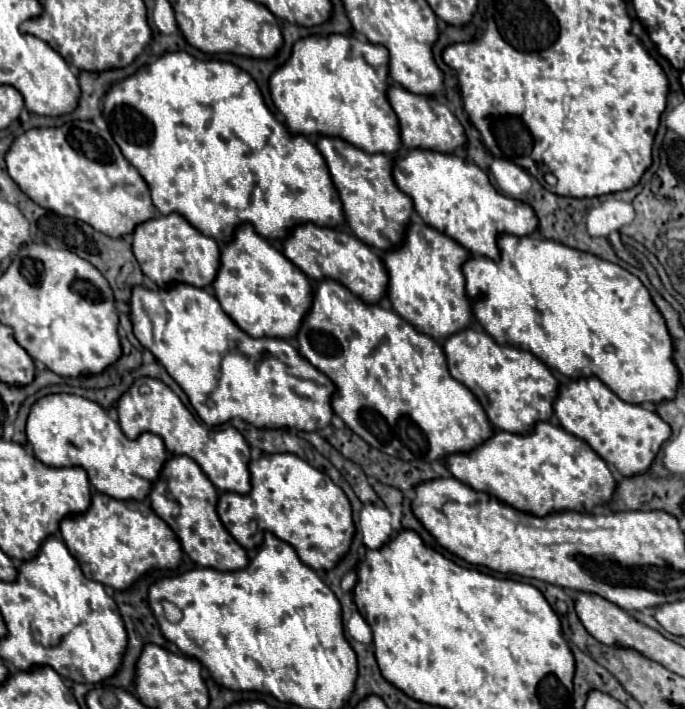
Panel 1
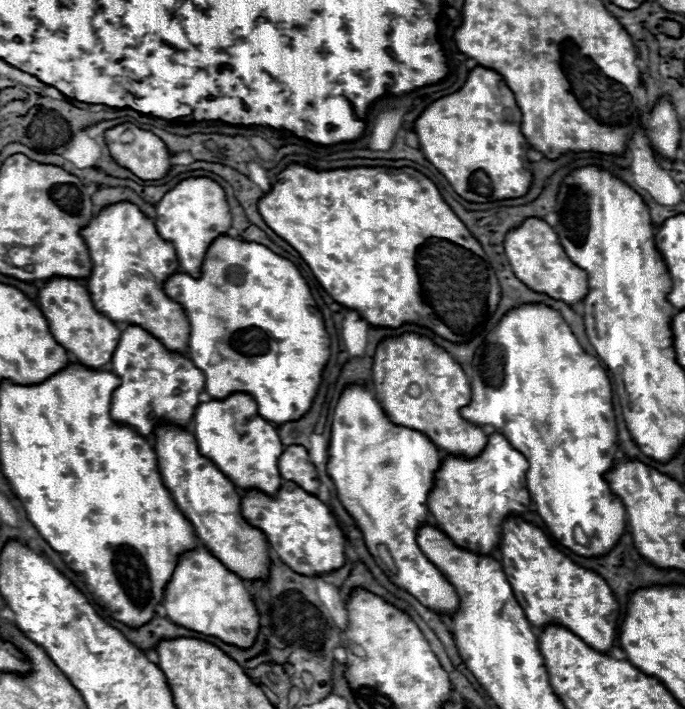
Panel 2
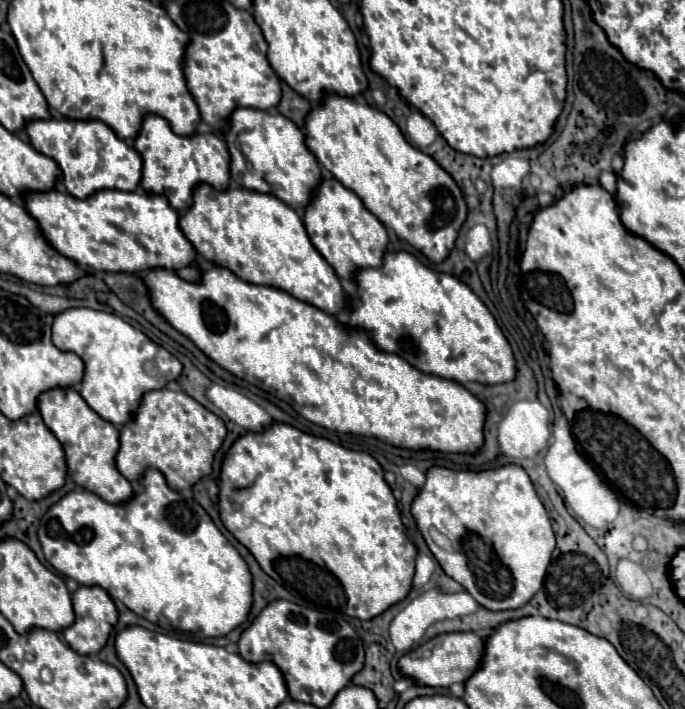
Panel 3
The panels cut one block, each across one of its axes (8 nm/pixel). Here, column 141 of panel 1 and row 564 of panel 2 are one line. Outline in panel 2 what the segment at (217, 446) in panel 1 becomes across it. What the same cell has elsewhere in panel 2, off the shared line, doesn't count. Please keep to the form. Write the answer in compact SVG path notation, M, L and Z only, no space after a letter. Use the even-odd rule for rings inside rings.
M348 384L342 390L338 404L334 408L328 454L330 460L326 464L326 472L334 482L338 500L354 518L356 526L362 530L364 542L369 552L374 554L378 566L390 574L394 584L408 590L430 610L452 614L458 608L456 590L416 544L416 530L422 522L426 522L428 494L434 486L434 472L440 466L440 450L436 448L436 444L418 430L394 424L366 386Z

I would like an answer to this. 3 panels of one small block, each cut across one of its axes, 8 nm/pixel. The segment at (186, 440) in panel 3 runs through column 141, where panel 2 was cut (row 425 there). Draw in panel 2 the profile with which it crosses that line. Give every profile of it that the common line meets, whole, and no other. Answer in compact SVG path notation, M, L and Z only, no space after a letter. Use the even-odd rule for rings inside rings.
M404 332L382 340L374 354L372 382L374 394L388 416L400 426L424 432L438 448L454 454L476 456L486 446L488 436L484 430L460 416L460 408L470 402L470 384L462 366L428 336ZM412 384L416 384L420 392L408 392Z

